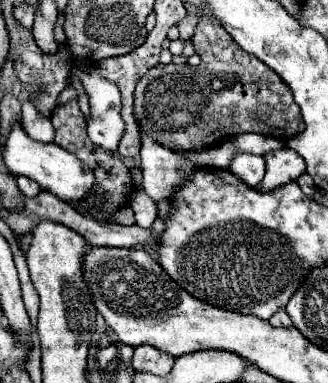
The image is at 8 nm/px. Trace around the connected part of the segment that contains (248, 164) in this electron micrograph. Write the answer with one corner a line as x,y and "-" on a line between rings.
235,152
229,164
229,172
241,178
247,186
257,186
265,174
265,158
247,152

